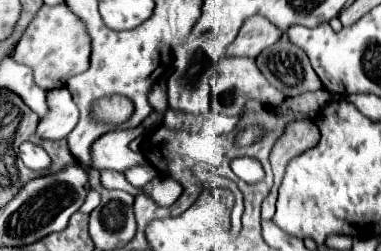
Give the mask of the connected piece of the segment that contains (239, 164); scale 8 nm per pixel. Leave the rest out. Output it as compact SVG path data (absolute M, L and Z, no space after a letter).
M236 157L235 160L231 162L230 166L233 166L233 172L247 183L259 181L264 177L261 164L251 157Z

